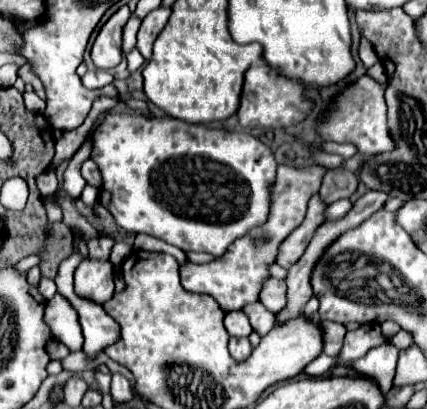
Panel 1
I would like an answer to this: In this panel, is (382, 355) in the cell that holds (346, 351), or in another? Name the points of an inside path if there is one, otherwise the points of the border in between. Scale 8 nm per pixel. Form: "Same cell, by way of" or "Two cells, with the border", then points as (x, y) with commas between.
Two cells, with the border (353, 361), (362, 358), (369, 350), (381, 346), (387, 340)

